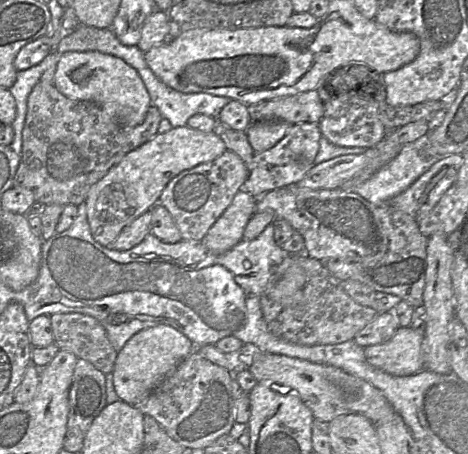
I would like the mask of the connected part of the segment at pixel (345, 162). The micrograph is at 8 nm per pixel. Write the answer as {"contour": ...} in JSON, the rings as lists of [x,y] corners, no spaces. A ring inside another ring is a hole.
{"contour":[[[371,147],[361,154],[342,155],[312,167],[295,185],[311,190],[338,189],[377,156],[377,148]]]}

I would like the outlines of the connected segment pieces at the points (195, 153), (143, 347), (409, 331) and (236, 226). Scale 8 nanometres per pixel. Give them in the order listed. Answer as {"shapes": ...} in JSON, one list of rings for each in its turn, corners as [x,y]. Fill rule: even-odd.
{"shapes":[[[[188,125],[157,133],[129,152],[93,185],[84,201],[92,237],[102,246],[110,245],[121,230],[153,206],[167,184],[178,174],[221,156],[227,150],[215,132],[203,132]]],[[[158,324],[134,334],[118,352],[112,371],[120,400],[137,408],[195,348],[189,338],[170,325]]],[[[399,327],[386,342],[364,347],[367,362],[393,376],[413,375],[424,369],[422,360],[422,341],[424,335],[410,327]]],[[[240,189],[200,242],[214,254],[230,250],[243,239],[245,227],[256,212],[257,200]]]]}

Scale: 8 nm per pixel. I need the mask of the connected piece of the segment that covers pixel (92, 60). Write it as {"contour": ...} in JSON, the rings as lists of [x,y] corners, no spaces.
{"contour":[[[98,51],[63,53],[57,63],[54,85],[69,99],[97,104],[113,121],[123,126],[141,124],[152,105],[138,72],[122,59]]]}

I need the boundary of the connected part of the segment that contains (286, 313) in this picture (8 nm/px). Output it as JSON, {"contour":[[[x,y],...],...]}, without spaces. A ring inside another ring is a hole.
{"contour":[[[305,253],[285,255],[285,258],[271,275],[261,295],[260,305],[269,331],[276,337],[298,345],[329,345],[353,340],[355,335],[370,323],[379,313],[373,308],[355,302],[326,268],[325,263]],[[298,263],[306,275],[302,298],[296,304],[281,305],[270,296],[274,284],[292,264]]]}

